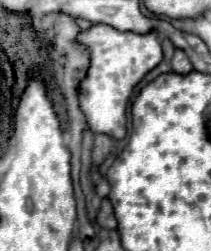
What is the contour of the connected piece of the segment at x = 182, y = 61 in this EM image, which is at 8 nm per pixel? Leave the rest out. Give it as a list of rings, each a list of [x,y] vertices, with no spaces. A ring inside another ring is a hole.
[[[178,49],[178,51],[174,53],[174,57],[172,57],[172,71],[174,71],[174,73],[180,73],[180,75],[186,75],[186,73],[194,71],[190,59],[188,59],[186,53],[180,51],[180,49]]]

